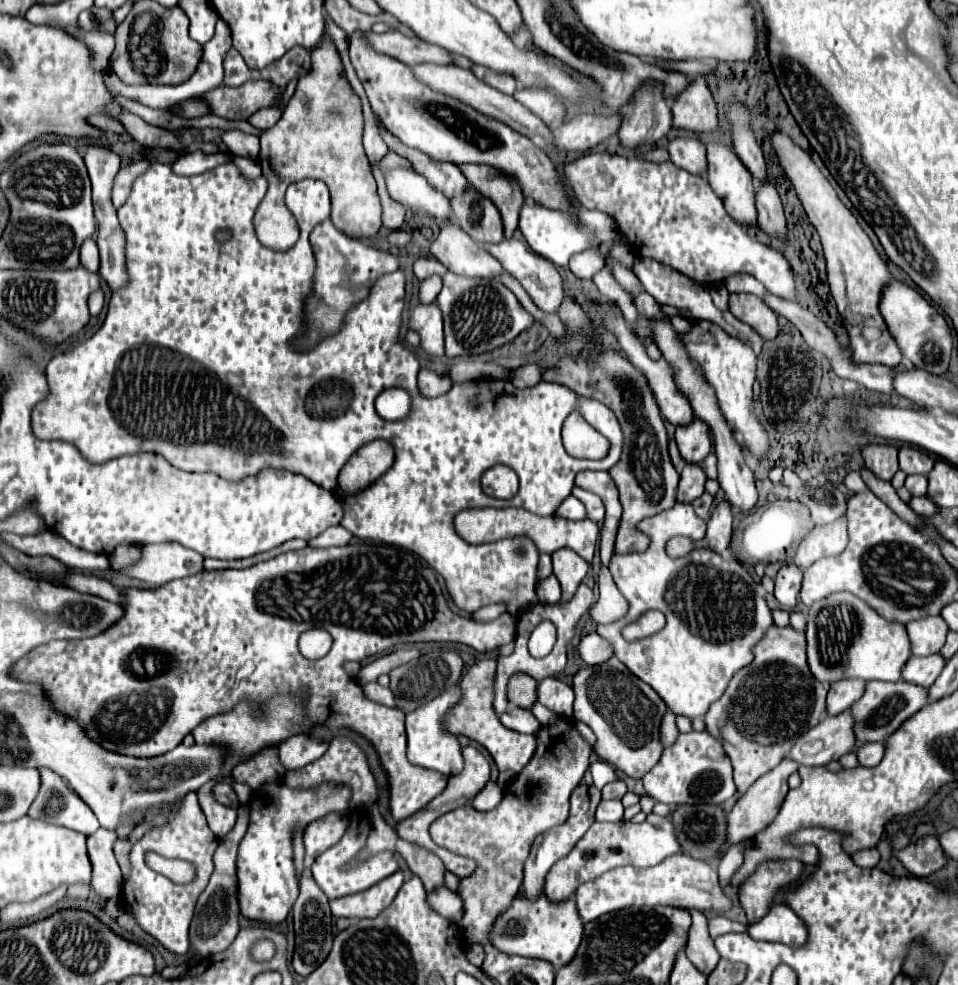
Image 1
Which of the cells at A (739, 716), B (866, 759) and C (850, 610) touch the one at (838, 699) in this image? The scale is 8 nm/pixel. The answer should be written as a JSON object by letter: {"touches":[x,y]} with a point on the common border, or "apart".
{"A":{"touches":[826,699]},"B":"apart","C":{"touches":[849,678]}}

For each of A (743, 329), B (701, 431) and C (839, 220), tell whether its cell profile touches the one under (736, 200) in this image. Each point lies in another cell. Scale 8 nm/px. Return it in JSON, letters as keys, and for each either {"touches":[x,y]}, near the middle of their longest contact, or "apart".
{"A":"apart","B":"apart","C":"apart"}

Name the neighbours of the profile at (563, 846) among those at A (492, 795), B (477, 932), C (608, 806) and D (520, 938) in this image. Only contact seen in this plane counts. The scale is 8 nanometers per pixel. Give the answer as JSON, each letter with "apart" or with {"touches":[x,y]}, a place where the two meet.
{"A":"apart","B":{"touches":[546,831]},"C":{"touches":[595,809]},"D":{"touches":[529,898]}}

